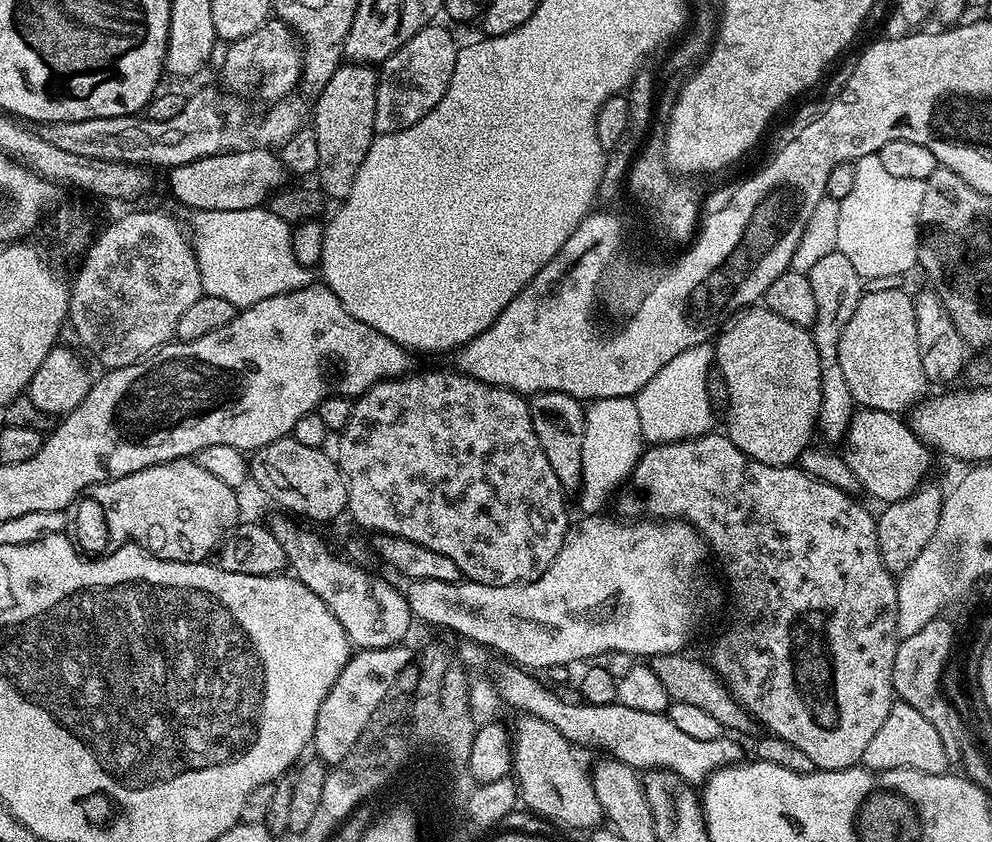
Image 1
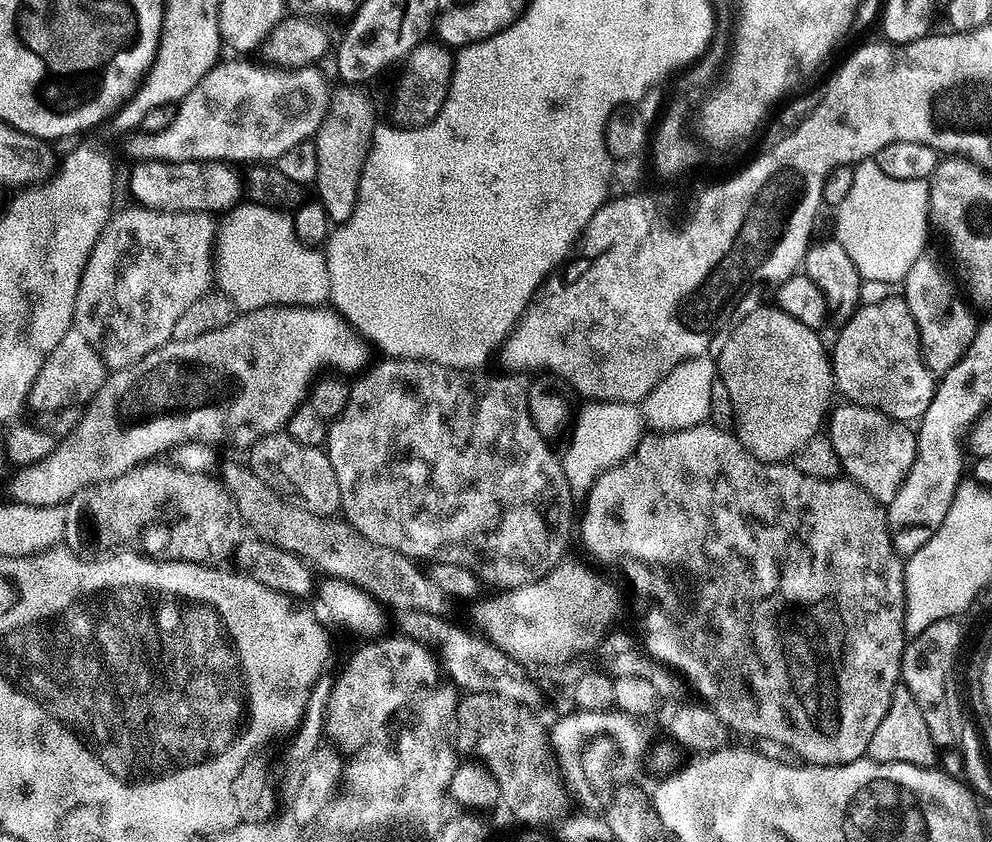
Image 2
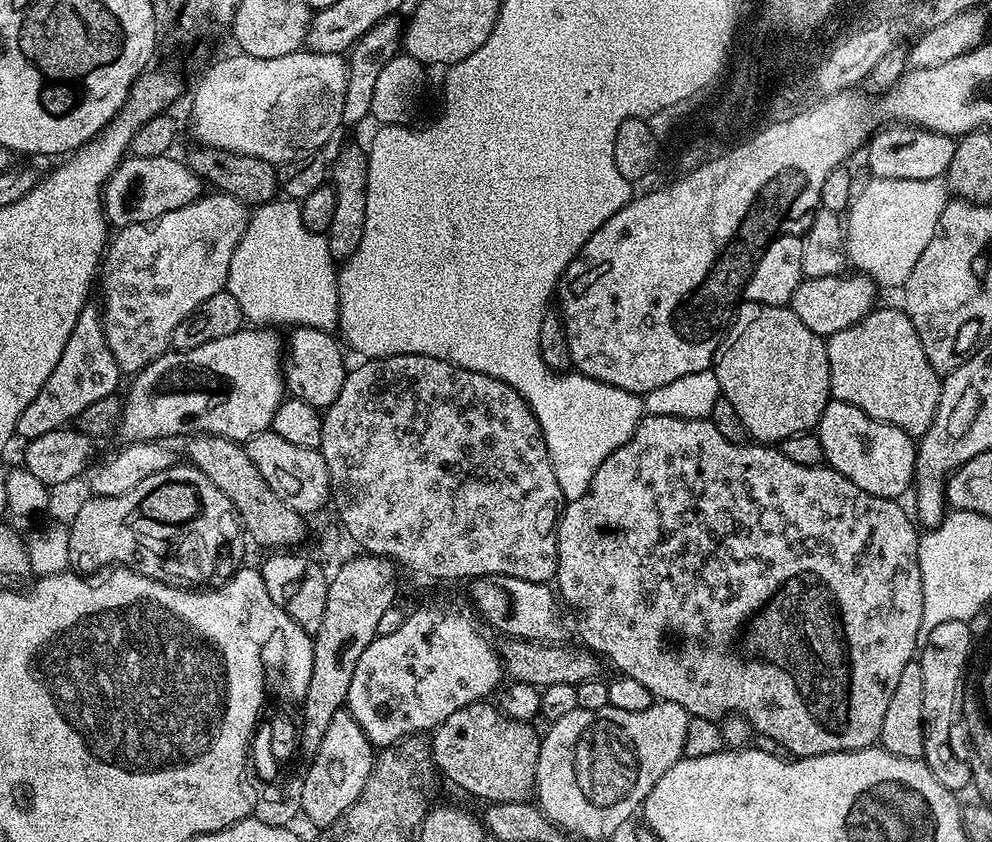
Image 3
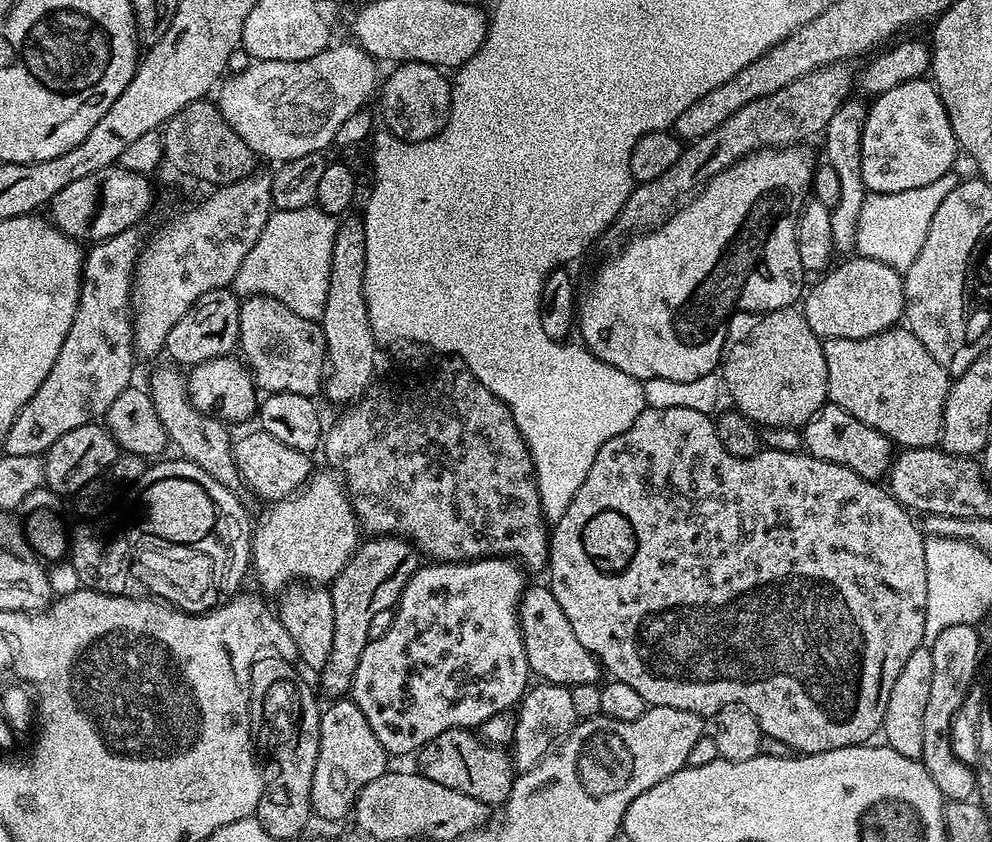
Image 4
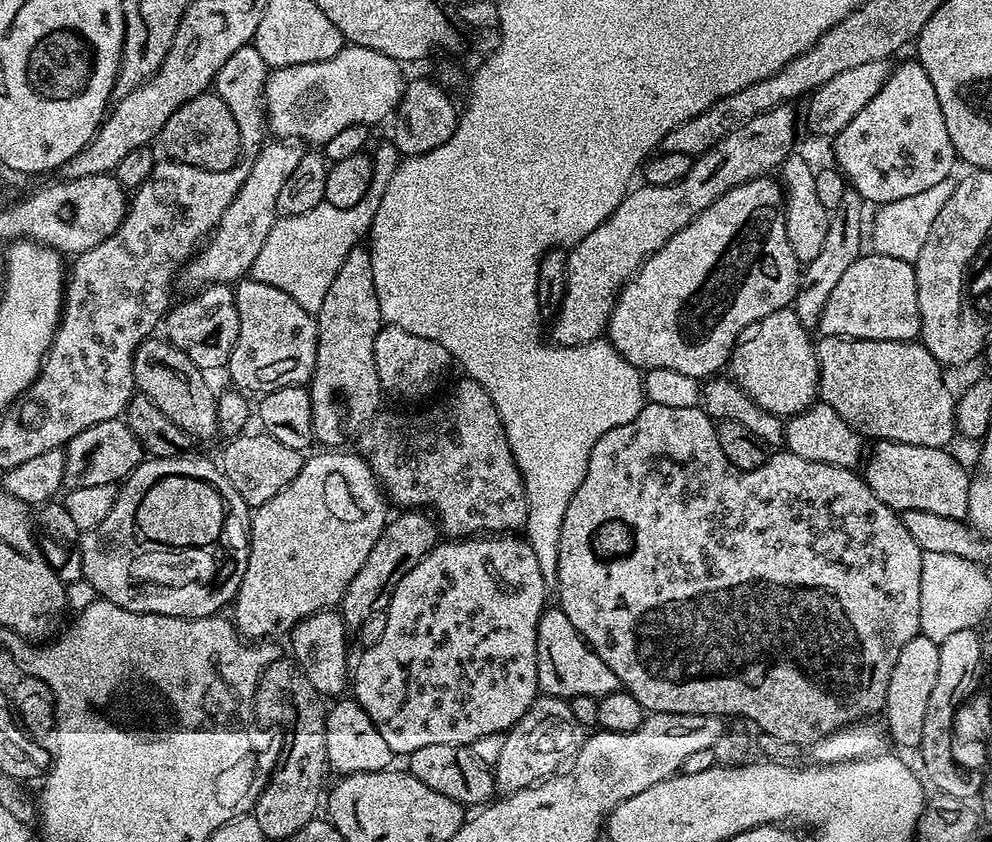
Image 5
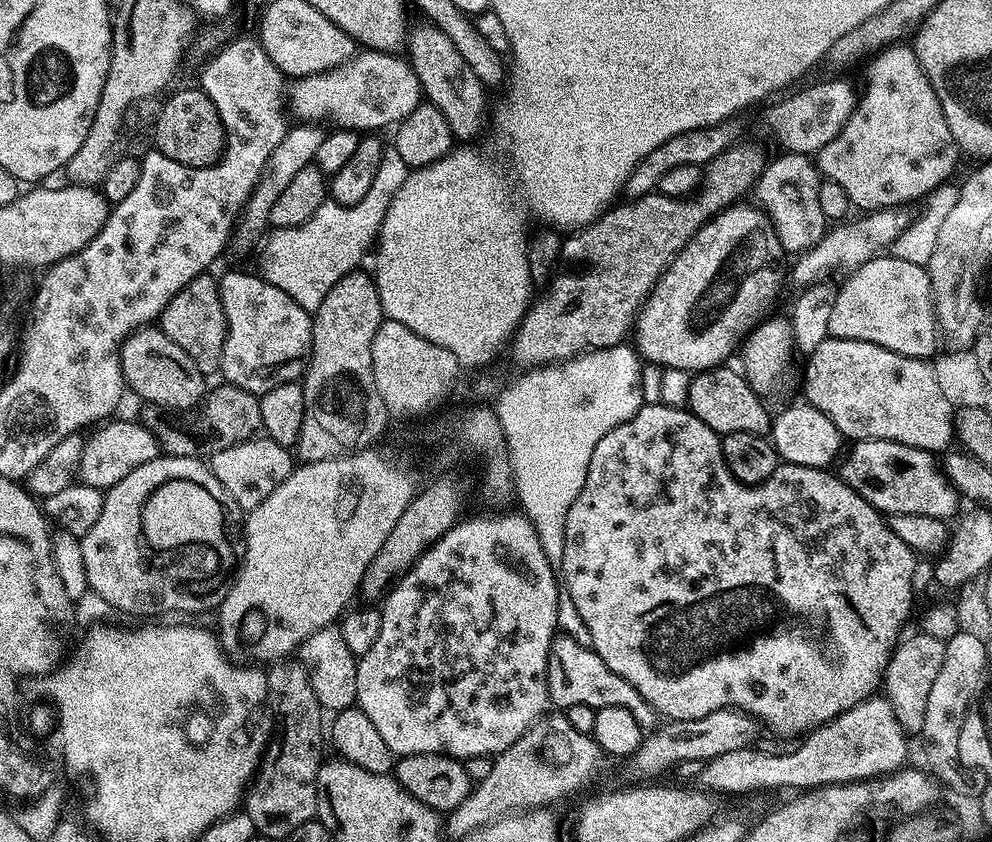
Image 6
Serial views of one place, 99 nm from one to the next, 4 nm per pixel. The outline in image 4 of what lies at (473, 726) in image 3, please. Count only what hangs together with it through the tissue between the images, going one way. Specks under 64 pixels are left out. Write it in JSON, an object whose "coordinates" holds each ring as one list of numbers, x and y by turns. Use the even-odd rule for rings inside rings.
{"coordinates":[[455,728,438,734,438,738,421,746,418,759,420,775,430,778,430,782,450,786,450,790,458,790,462,794,470,794,470,798,478,798,478,802,489,806,503,805,512,789,514,765,511,755,503,747,488,744,475,731,467,728],[492,756,497,760,496,765,491,764],[492,775,496,775,497,788,488,784]]}

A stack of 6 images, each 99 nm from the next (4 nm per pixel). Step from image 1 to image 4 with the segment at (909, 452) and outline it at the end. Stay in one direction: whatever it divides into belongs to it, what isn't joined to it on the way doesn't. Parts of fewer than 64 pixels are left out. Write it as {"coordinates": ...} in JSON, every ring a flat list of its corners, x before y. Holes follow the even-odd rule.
{"coordinates":[[825,403,813,420,808,421,802,429,804,438,803,451,809,456,846,466,867,480,883,481,892,467,894,445,878,430,858,422,854,414,846,414,837,404]]}

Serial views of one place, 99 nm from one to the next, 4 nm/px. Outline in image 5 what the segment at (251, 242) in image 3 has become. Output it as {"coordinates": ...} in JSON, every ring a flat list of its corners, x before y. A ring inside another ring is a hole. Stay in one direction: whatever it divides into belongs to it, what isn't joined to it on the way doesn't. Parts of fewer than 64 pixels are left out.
{"coordinates":[[386,142,377,152,374,152,372,185,365,194,364,200,358,202,358,206,339,208,322,203,314,206,314,210,306,210,304,216,285,216,277,219,270,234,266,234,266,242,262,242,262,250,258,250,258,258,254,258,251,279,266,282,266,286,274,286,290,294,290,298,294,298,294,302,298,302,302,310,315,314,322,306,322,301,326,299,326,290,330,290,330,282,334,282,334,274,338,274,338,266,342,266,342,262,346,260,346,254,361,243,360,235,363,237,369,231,375,211,378,210,378,202,394,174,397,163,398,153,395,145,392,142]]}

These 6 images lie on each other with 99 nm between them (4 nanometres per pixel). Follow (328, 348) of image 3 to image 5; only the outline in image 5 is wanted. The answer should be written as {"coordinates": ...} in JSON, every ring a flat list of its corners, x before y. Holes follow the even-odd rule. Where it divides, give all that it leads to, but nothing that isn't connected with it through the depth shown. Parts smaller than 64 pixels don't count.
{"coordinates":[[244,278,235,285,234,291,236,293,236,305,238,306,238,338,236,344,232,348,232,353,226,365,226,372,232,375,232,380,237,389,256,392,255,394,263,394,266,392,273,392,279,388,286,386,304,386,311,381,314,370,316,369,316,317,311,312,302,310,302,306,298,306,298,302,294,302,294,298,290,298,290,294,286,294,282,290,278,290,274,286,266,286,266,282,258,282,251,278]]}

